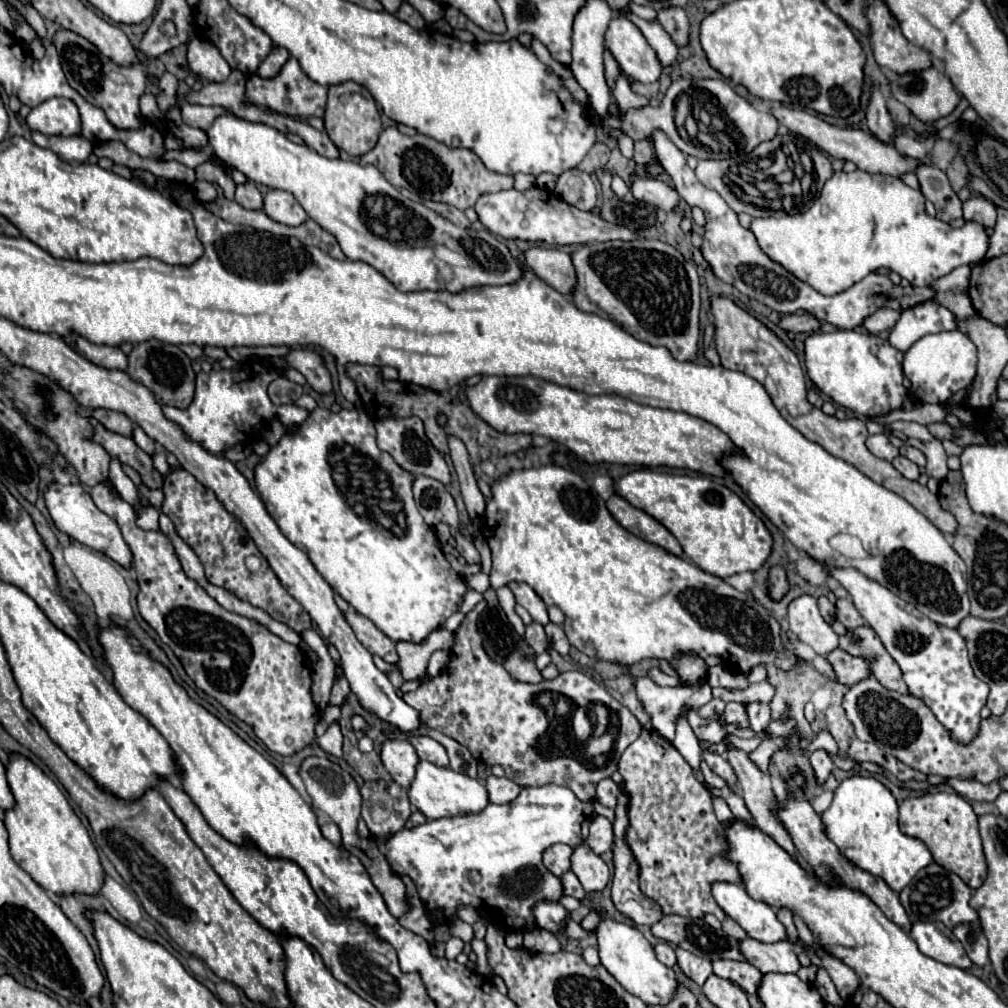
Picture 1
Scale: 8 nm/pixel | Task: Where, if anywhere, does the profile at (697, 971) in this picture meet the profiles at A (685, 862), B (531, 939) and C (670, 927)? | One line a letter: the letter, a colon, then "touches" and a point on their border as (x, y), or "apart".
A: apart
B: apart
C: touches (693, 953)

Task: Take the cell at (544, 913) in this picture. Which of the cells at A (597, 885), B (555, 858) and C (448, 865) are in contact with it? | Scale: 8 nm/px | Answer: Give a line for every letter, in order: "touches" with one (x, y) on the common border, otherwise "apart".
A: apart
B: apart
C: touches (536, 904)

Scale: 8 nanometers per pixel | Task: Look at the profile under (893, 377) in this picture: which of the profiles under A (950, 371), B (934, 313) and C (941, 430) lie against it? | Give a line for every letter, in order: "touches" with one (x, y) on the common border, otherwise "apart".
A: touches (902, 362)
B: touches (892, 345)
C: apart

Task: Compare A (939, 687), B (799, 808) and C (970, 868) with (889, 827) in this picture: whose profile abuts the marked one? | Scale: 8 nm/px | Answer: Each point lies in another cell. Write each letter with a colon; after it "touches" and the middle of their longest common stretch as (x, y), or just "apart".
A: apart
B: touches (851, 861)
C: touches (912, 835)

